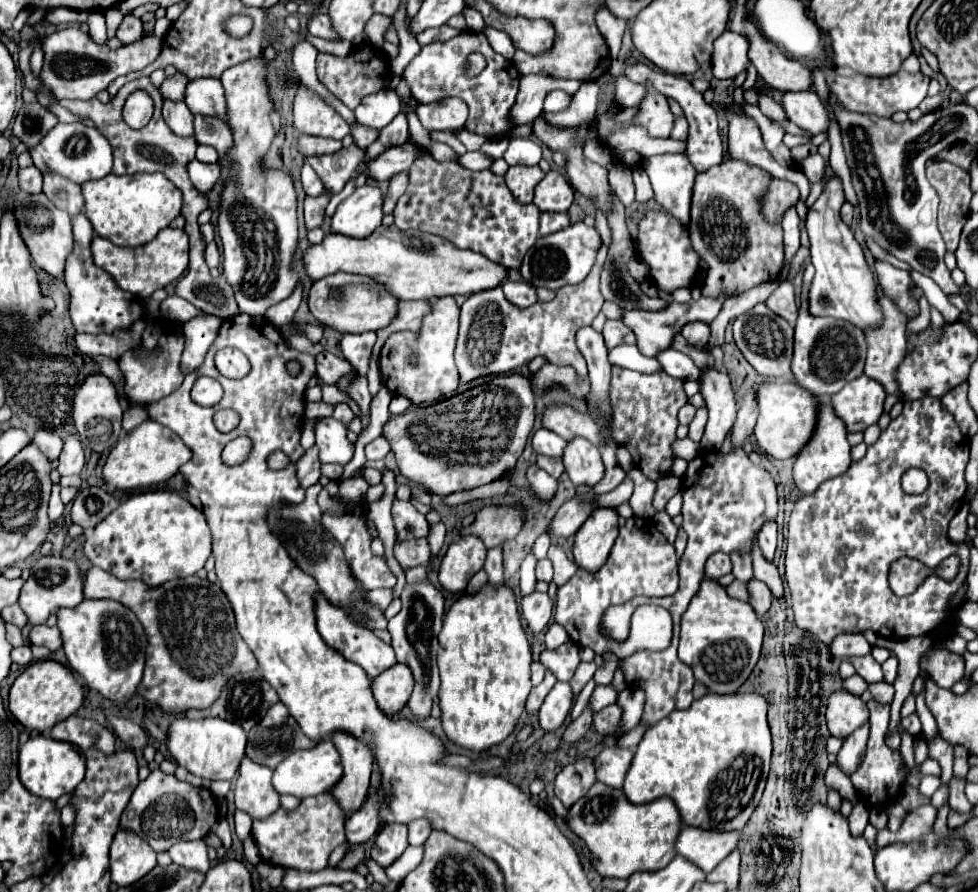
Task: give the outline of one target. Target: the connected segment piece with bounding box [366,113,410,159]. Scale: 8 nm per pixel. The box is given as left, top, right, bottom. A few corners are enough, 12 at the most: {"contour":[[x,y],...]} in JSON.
{"contour":[[400,113],[368,147],[366,159],[410,141],[406,115]]}

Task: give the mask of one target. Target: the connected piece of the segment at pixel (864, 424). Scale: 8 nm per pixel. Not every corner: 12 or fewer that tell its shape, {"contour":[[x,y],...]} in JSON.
{"contour":[[860,375],[830,397],[850,433],[884,413],[884,387]]}

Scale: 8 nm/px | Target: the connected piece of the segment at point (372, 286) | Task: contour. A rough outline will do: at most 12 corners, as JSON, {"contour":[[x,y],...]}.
{"contour":[[332,273],[310,313],[340,333],[390,325],[398,299],[372,277]]}

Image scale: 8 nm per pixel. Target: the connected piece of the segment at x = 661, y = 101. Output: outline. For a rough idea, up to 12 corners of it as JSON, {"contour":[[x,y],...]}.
{"contour":[[646,85],[634,123],[652,137],[668,137],[674,121],[668,101]]}

